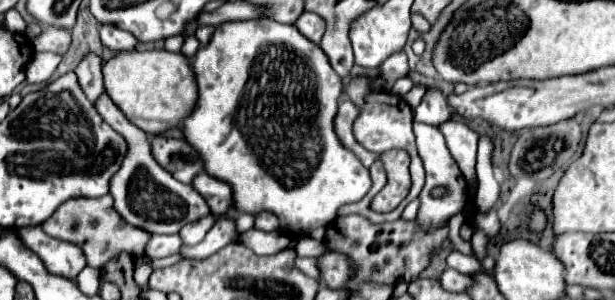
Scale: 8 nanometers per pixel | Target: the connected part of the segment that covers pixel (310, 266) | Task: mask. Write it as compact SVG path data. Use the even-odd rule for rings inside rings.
M297 259L295 261L295 267L299 269L299 271L303 271L307 277L313 277L313 279L317 279L319 281L319 267L317 267L317 259Z

